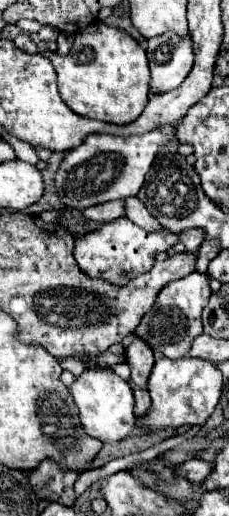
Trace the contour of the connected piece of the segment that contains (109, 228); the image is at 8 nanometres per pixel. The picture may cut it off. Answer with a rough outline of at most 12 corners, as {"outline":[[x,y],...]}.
{"outline":[[127,217],[75,241],[83,273],[117,287],[177,243]]}

